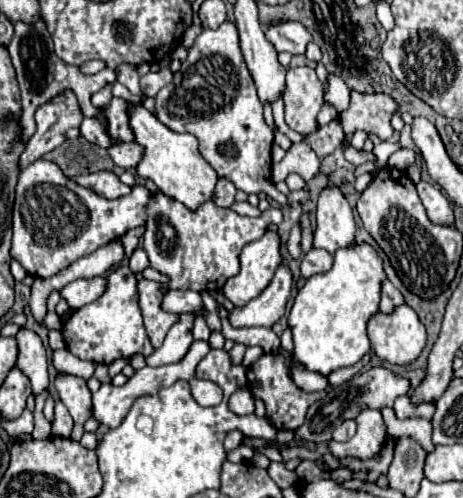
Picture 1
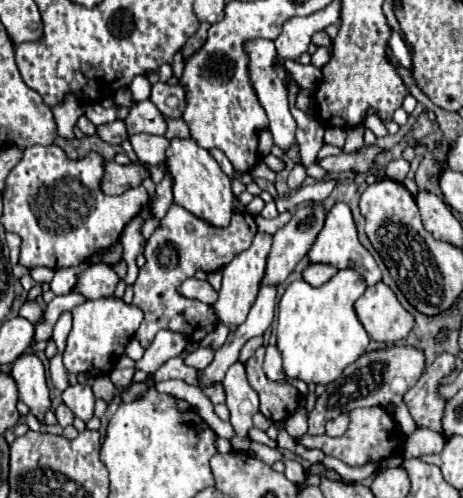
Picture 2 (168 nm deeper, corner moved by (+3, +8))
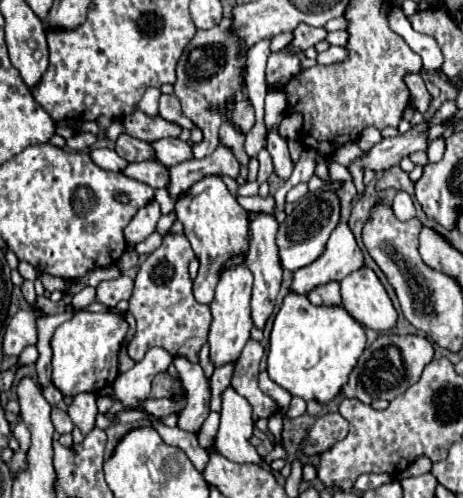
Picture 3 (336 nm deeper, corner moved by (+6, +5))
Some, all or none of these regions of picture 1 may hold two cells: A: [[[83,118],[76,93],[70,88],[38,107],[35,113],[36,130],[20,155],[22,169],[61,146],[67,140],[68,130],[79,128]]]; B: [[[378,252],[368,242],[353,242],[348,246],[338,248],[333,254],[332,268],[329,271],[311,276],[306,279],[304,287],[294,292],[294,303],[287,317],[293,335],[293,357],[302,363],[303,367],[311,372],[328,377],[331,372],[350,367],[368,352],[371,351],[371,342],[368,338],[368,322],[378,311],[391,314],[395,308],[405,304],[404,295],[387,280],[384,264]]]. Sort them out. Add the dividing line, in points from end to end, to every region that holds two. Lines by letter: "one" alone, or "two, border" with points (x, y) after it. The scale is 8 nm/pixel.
A: one
B: two, border (386, 280), (381, 284), (379, 310)

